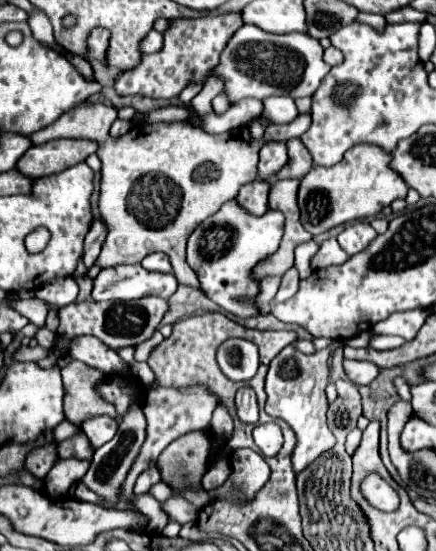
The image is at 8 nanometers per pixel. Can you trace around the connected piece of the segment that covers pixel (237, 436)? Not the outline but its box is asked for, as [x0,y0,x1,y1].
[148,312,296,452]

